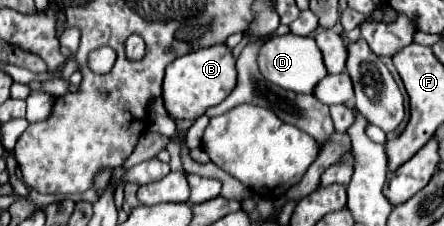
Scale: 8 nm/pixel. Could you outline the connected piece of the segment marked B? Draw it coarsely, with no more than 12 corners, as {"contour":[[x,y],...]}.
{"contour":[[227,45],[175,59],[165,69],[163,105],[197,119],[235,87]]}

